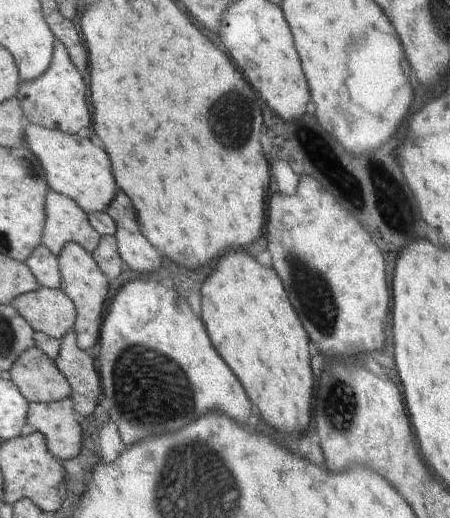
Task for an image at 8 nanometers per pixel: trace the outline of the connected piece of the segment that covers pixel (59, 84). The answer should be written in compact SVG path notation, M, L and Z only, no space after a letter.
M59 40L56 43L57 59L53 60L52 67L43 78L35 82L22 83L20 93L23 107L26 111L27 123L39 124L54 130L63 130L67 133L81 133L93 123L89 99L87 99L87 83L83 73L77 69L68 47Z

